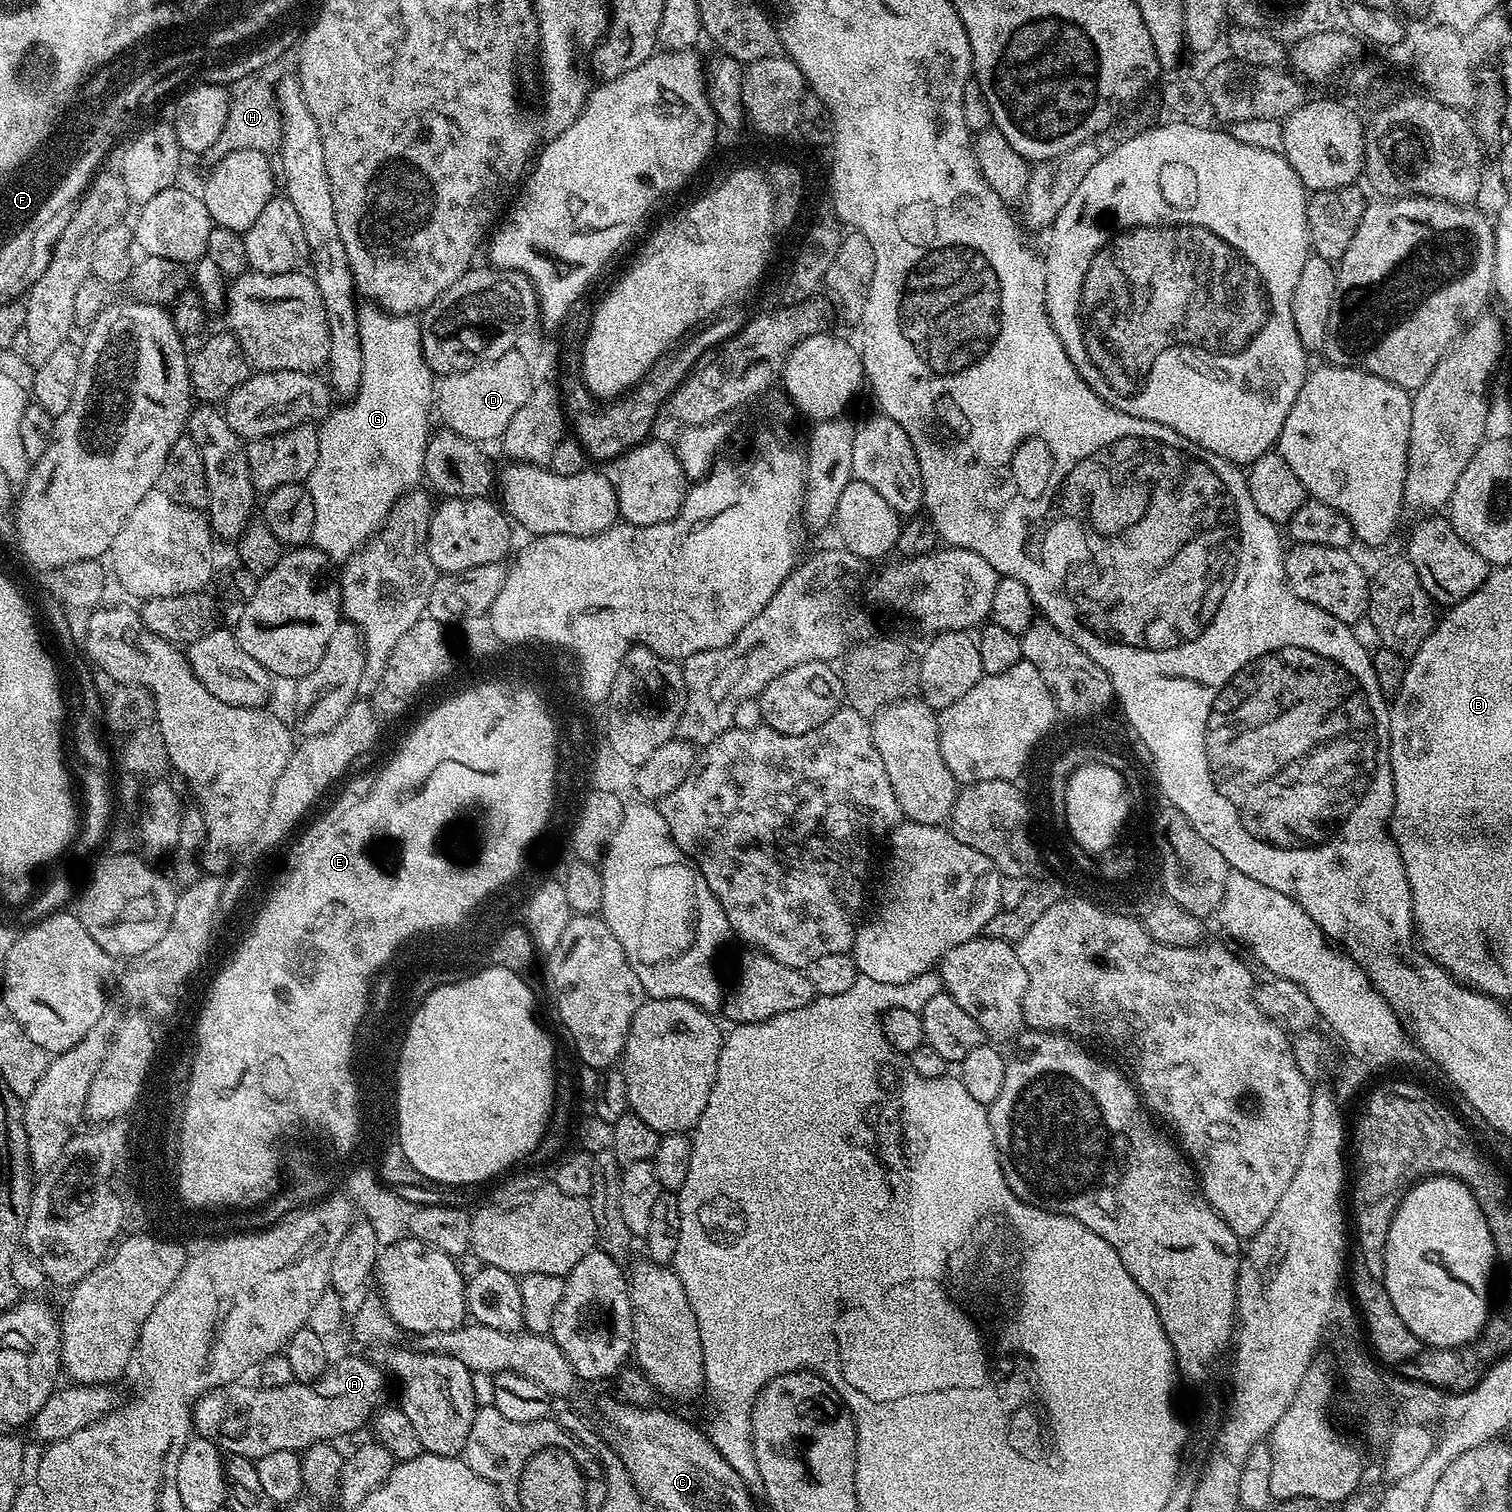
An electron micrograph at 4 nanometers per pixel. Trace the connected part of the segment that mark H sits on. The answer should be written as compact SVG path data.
M255 74L242 77L230 84L228 93L228 113L226 126L218 134L218 142L210 149L213 157L219 158L238 150L258 150L268 154L279 149L283 138L283 119L280 117L279 104L276 101L276 89L273 81L263 80L263 75Z

